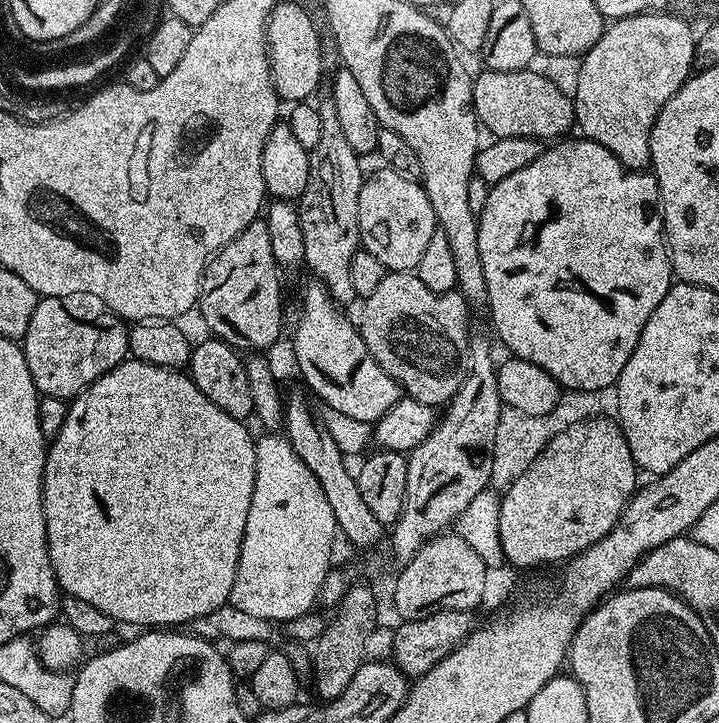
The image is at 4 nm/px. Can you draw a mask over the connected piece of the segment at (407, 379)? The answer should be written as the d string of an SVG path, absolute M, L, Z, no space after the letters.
M415 271L388 272L382 282L374 290L374 294L363 297L360 308L358 327L360 337L364 340L364 351L371 356L390 378L400 385L403 395L414 398L418 402L426 402L433 406L447 405L452 395L459 390L470 367L468 351L468 311L470 305L459 290L435 292L428 289L417 278Z

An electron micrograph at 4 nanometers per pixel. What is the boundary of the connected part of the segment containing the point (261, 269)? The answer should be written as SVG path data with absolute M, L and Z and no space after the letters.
M258 218L242 234L208 261L200 282L198 313L213 337L225 340L237 350L268 348L284 328L284 308L280 305L280 276L270 250L270 234L263 219Z

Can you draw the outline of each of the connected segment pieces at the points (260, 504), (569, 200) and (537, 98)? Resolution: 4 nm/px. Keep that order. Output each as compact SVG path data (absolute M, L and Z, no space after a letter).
M264 434L256 440L254 470L254 494L250 498L250 514L246 514L246 530L242 534L242 550L230 603L257 618L273 622L293 620L317 607L316 599L329 583L333 567L332 543L338 540L334 510L330 510L330 502L326 502L326 494L322 494L318 478L310 474L310 466L302 462L287 436Z
M577 138L577 140L561 139L559 142L553 143L551 146L545 147L541 151L540 156L530 162L530 166L526 166L522 170L518 170L518 174L510 174L510 178L502 178L502 182L491 185L490 188L490 211L492 210L492 252L490 248L490 275L486 278L486 290L488 291L487 311L492 311L492 328L496 331L495 339L505 344L509 348L511 355L517 360L525 360L526 362L534 362L534 366L542 366L542 370L546 370L556 379L561 389L574 391L598 391L603 393L606 388L611 389L616 383L616 379L622 374L622 366L626 366L626 362L630 358L630 354L634 354L634 346L638 342L638 338L642 334L642 330L646 326L646 322L650 318L650 314L654 314L654 306L658 306L658 302L662 302L662 298L666 298L666 294L672 289L674 283L674 273L672 271L672 261L668 254L668 246L664 239L664 214L660 206L660 187L655 176L648 170L633 170L626 168L622 162L618 162L618 158L614 158L614 154L610 154L610 150L606 150L606 146L598 146L598 142L593 140L585 140Z
M484 70L481 71L480 77L475 77L472 86L472 107L476 109L477 121L487 131L489 128L493 137L531 136L533 140L552 142L563 137L568 127L573 127L573 97L567 91L564 93L554 81L547 80L542 73L532 71Z

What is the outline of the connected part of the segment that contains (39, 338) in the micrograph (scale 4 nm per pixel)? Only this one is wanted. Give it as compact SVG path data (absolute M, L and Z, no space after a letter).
M98 294L39 297L34 306L34 314L30 314L30 326L26 326L26 334L22 341L26 366L30 366L37 393L40 396L53 396L67 401L79 396L85 388L102 378L102 374L124 363L129 355L128 329L129 325L109 310L106 302L98 298Z

